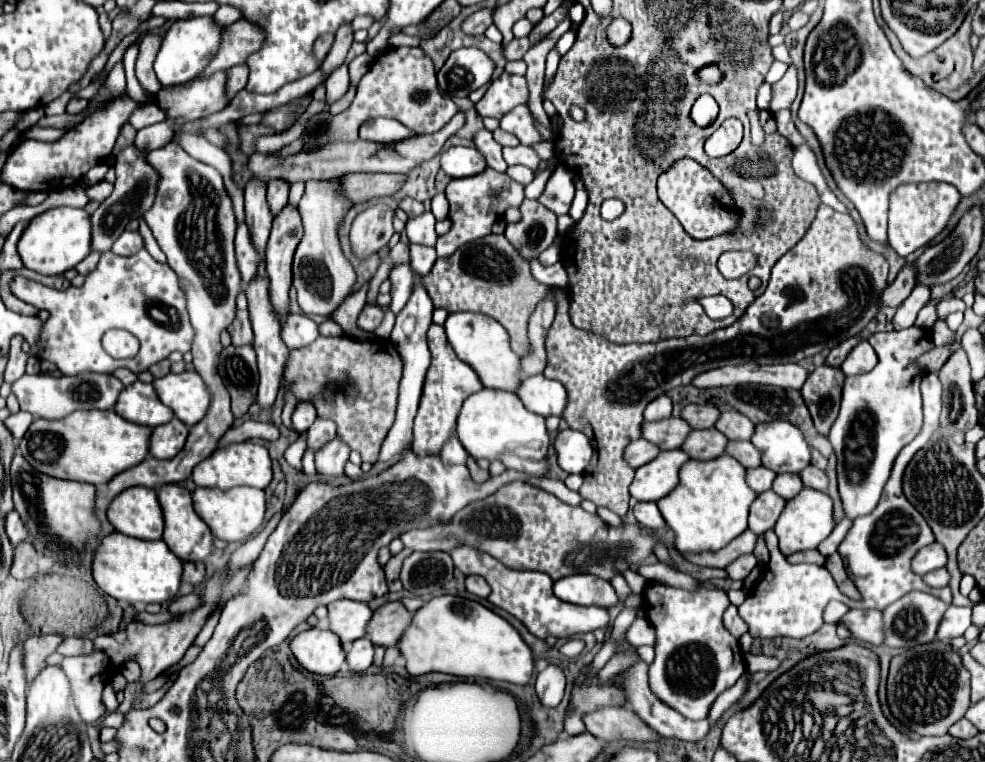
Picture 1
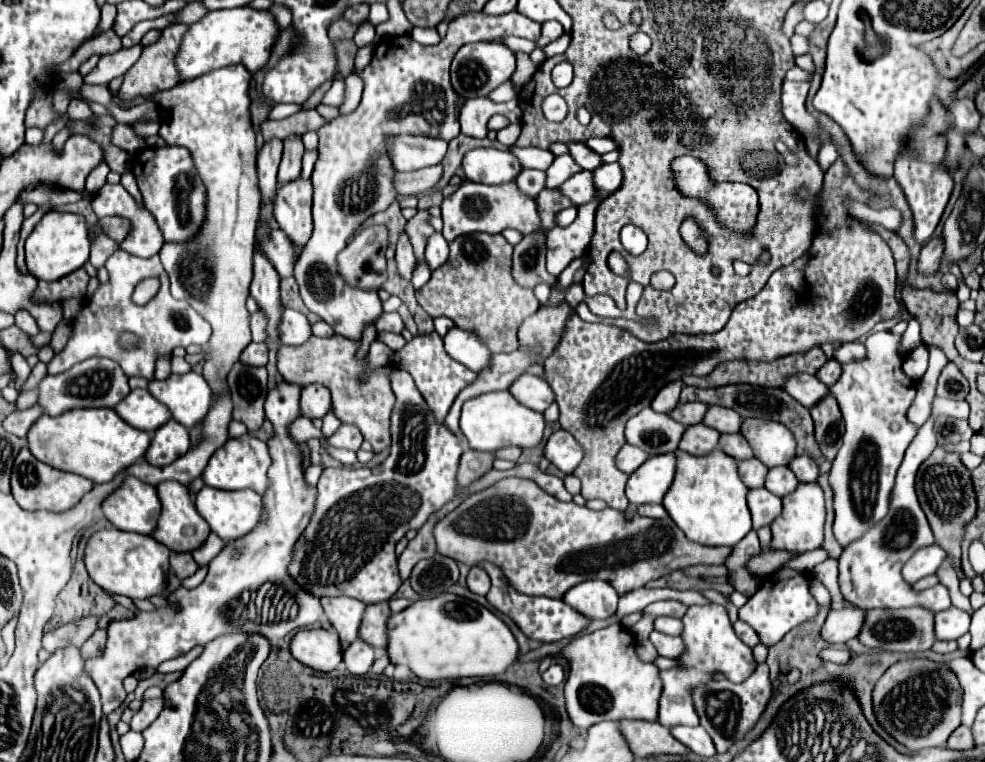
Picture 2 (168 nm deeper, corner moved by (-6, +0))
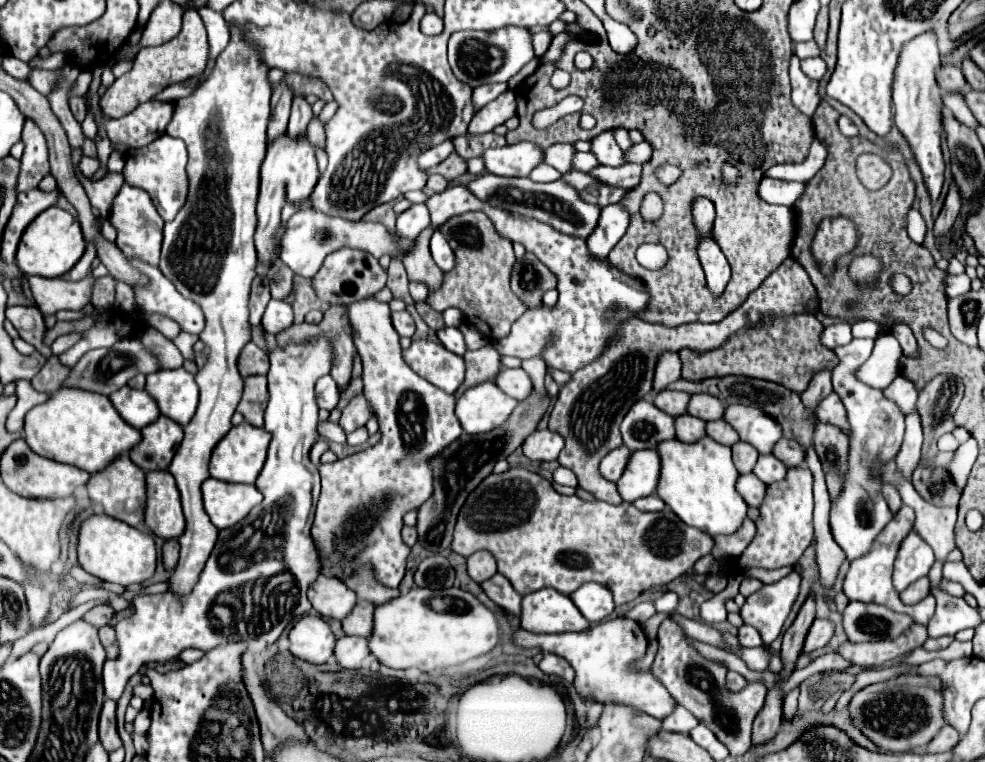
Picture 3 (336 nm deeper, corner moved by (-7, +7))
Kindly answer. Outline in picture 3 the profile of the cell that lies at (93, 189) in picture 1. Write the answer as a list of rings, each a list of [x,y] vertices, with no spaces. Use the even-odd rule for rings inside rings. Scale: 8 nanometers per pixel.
[[[124,184],[118,192],[118,196],[114,198],[110,216],[108,216],[110,224],[116,228],[118,238],[116,238],[116,246],[134,260],[142,260],[146,264],[158,266],[158,258],[160,258],[160,244],[162,244],[162,226],[164,220],[160,218],[156,206],[152,204],[148,192],[144,192],[142,188],[134,188]]]

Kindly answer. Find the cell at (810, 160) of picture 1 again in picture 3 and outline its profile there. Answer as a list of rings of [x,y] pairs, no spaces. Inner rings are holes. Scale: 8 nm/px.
[[[914,208],[908,212],[908,236],[910,236],[914,242],[918,242],[918,244],[922,244],[922,242],[924,242],[924,236],[926,236],[924,218],[922,218],[922,214],[920,214],[918,210],[914,210]]]

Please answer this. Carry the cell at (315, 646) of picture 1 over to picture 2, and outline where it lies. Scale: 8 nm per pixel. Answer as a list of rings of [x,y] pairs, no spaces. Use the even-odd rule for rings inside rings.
[[[325,629],[299,631],[291,641],[291,653],[303,665],[323,673],[335,671],[343,661],[339,635]]]

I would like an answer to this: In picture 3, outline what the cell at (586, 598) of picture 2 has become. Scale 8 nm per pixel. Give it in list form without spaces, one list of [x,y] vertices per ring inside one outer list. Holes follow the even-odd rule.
[[[596,582],[580,586],[574,594],[570,594],[570,598],[576,604],[576,608],[586,616],[588,622],[602,622],[614,610],[612,592]]]

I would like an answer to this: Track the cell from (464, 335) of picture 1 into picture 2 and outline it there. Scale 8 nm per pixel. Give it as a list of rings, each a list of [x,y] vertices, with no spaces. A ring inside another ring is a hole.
[[[461,327],[449,329],[449,333],[443,337],[445,351],[465,367],[469,367],[475,373],[481,373],[491,365],[491,351],[479,339],[473,331],[463,331]]]

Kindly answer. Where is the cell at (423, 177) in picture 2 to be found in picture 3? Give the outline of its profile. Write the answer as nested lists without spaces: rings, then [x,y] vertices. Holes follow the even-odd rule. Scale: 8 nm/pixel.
[[[450,154],[442,164],[426,170],[428,174],[442,174],[446,180],[456,180],[458,176],[466,174],[468,170],[468,160],[464,160],[462,156],[456,156],[456,154]]]

